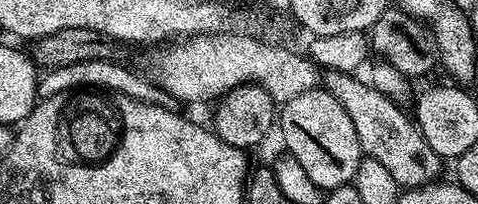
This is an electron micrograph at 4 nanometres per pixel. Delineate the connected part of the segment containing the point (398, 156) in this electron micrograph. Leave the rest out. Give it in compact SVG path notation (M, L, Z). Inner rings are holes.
M323 71L321 75L322 90L327 91L337 101L341 101L341 109L349 113L349 121L353 121L353 129L357 129L357 141L361 145L364 156L382 164L400 188L426 187L440 178L445 167L444 160L439 158L425 141L425 137L415 125L410 114L394 103L385 93L377 93L370 83L358 74L350 71Z

